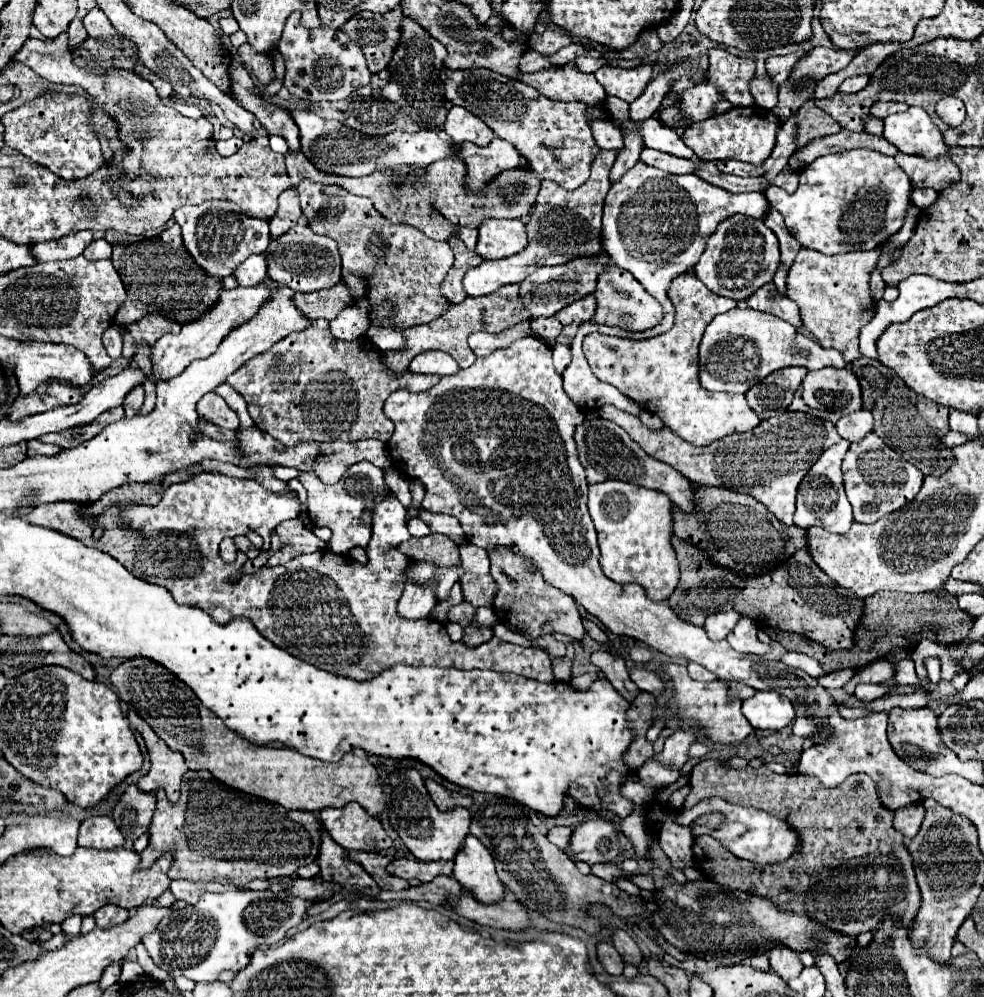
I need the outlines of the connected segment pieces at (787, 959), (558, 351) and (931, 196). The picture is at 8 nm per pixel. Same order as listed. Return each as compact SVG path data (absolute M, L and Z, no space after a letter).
M776 947L768 953L770 957L770 967L776 975L780 975L784 981L790 981L792 977L800 975L804 969L800 963L800 957L794 955L794 951L788 951L786 947Z
M556 343L552 351L554 351L554 369L556 369L558 373L562 373L562 371L570 365L570 359L572 359L572 355L570 355L570 347Z
M914 189L912 191L912 203L920 209L930 207L930 203L936 201L936 197L938 197L938 193L934 189Z

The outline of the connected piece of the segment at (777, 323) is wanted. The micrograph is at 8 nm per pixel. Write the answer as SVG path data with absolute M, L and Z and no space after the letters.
M736 307L722 315L716 315L706 327L700 343L700 385L708 391L724 393L746 393L752 385L760 383L772 371L784 367L846 367L842 355L832 349L820 347L820 343L804 337L790 323L776 319L774 315L764 315L752 311L750 307Z

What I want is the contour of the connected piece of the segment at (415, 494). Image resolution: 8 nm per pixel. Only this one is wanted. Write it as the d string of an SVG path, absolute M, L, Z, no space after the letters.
M416 479L410 480L409 487L412 495L412 505L407 509L406 521L408 521L412 517L418 516L418 510L425 495L424 486L422 485L422 483L420 483L420 481Z

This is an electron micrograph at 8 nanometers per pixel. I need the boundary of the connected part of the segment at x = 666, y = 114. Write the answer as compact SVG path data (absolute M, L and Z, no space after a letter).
M666 107L666 109L660 111L660 123L668 125L668 127L672 127L672 123L682 123L682 121L684 119L680 117L678 107Z

